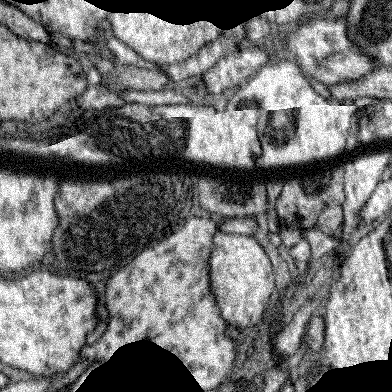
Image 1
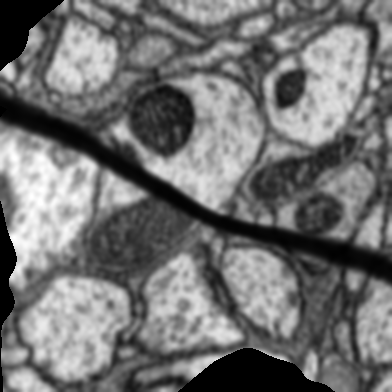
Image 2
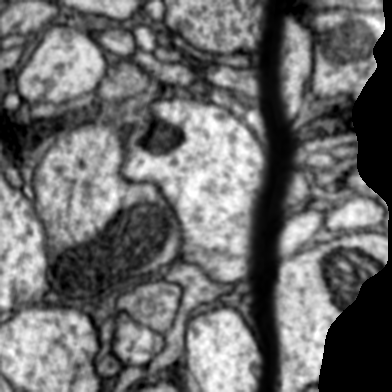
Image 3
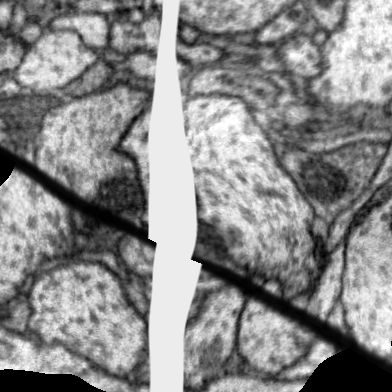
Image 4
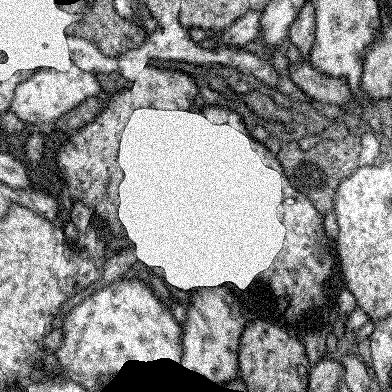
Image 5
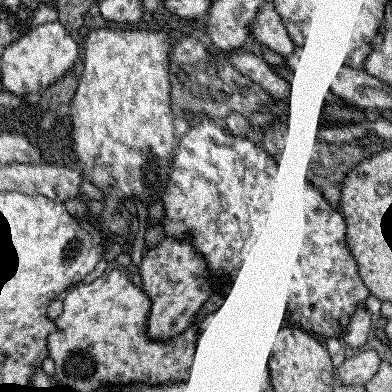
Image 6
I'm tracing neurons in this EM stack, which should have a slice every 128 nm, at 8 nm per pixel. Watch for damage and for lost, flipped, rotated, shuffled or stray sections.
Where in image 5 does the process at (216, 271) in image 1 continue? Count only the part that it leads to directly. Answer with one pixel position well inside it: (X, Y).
(271, 364)

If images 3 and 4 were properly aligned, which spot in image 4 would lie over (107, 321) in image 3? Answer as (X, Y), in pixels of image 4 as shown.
(115, 272)

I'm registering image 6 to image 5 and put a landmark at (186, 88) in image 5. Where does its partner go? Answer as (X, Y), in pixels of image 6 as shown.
(146, 63)

